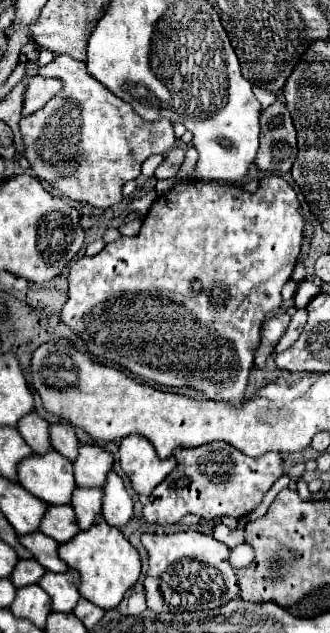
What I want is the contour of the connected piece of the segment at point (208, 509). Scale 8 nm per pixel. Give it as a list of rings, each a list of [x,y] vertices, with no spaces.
[[[222,441],[202,445],[200,449],[178,449],[174,457],[178,461],[176,469],[152,491],[150,501],[144,507],[144,519],[148,523],[172,525],[188,513],[202,519],[218,519],[224,515],[236,519],[244,517],[262,503],[272,483],[284,475],[280,453],[266,453],[254,459]]]

